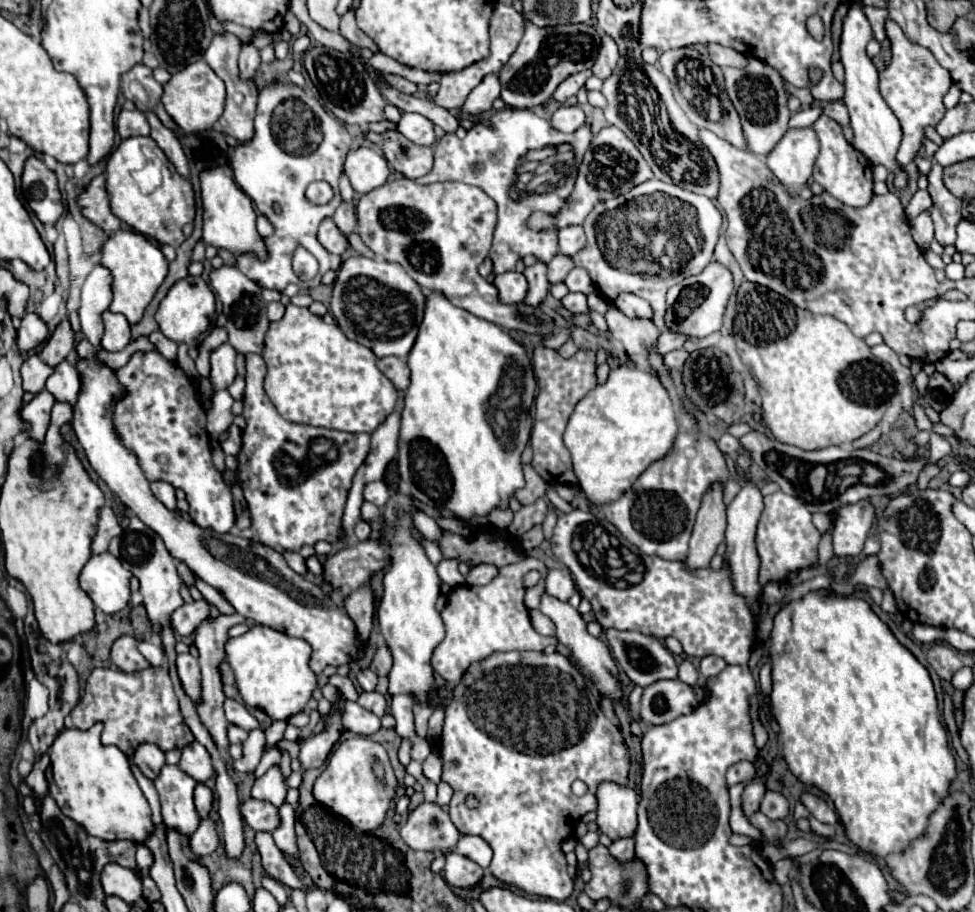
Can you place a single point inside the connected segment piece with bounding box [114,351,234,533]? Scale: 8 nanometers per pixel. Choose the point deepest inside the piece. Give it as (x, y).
(160, 420)

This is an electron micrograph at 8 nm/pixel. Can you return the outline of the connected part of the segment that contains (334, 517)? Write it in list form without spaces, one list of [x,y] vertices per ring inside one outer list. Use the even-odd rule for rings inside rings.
[[[246,355],[246,389],[244,389],[244,413],[246,429],[242,431],[242,449],[238,453],[238,485],[244,489],[244,497],[252,515],[252,541],[272,547],[274,551],[298,551],[302,545],[314,545],[316,541],[334,543],[340,535],[340,523],[352,477],[364,463],[370,451],[368,433],[346,433],[326,427],[298,425],[280,417],[264,391],[266,363],[260,355]]]

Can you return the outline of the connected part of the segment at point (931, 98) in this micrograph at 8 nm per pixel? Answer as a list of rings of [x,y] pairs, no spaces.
[[[886,21],[886,35],[892,43],[892,63],[886,71],[880,73],[880,91],[888,107],[894,107],[894,115],[898,117],[902,125],[902,143],[898,149],[898,165],[908,165],[912,157],[918,153],[922,141],[924,141],[924,127],[936,125],[944,113],[946,107],[942,103],[944,95],[948,93],[952,79],[950,73],[936,61],[932,51],[916,43],[910,43],[904,35],[904,31],[894,21]]]

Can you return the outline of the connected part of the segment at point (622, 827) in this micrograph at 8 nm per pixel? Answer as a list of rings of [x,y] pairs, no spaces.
[[[602,783],[598,787],[598,827],[612,841],[632,837],[638,827],[638,795],[630,787]]]

